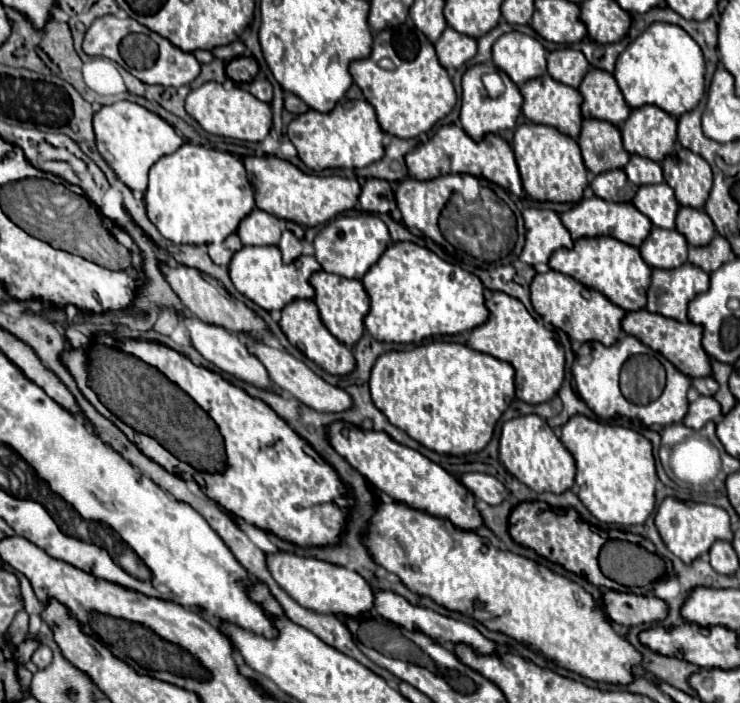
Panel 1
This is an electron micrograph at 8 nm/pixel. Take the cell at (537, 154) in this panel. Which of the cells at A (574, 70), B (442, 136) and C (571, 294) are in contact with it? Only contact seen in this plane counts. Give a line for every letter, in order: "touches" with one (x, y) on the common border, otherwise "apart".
A: apart
B: touches (517, 168)
C: apart

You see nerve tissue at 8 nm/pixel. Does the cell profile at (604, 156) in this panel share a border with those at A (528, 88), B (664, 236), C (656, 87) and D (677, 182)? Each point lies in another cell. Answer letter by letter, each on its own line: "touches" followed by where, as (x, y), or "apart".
A: touches (580, 128)
B: apart
C: apart
D: apart

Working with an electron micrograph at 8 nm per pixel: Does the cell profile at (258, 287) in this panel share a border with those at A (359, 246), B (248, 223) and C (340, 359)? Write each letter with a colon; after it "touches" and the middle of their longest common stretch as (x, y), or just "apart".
A: touches (316, 260)
B: touches (260, 245)
C: touches (296, 299)

